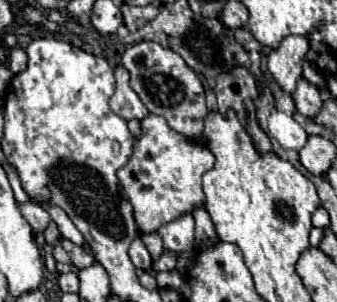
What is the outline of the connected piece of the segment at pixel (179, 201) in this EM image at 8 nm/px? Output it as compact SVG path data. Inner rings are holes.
M147 116L141 120L143 136L135 142L135 150L127 166L123 166L117 176L131 200L135 210L135 220L141 234L157 232L161 224L173 222L183 214L193 214L205 204L201 194L201 176L215 166L215 156L207 146L199 146L187 136L171 130L161 116Z

